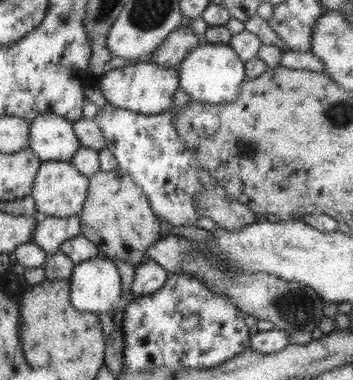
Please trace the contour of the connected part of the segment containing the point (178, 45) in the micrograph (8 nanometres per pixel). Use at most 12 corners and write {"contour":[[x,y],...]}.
{"contour":[[180,26],[157,46],[149,61],[177,67],[202,42]]}

